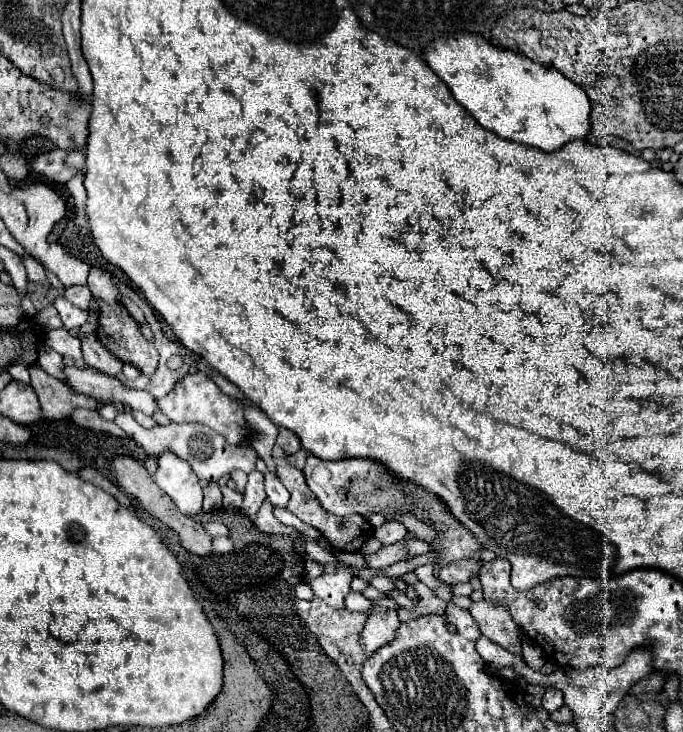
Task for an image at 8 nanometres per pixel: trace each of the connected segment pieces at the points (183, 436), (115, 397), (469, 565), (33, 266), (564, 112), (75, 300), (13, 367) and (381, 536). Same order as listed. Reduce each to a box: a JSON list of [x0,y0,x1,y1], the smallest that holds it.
[[115,411,257,483],[63,367,159,415],[439,559,481,585],[23,255,49,285],[423,35,591,153],[65,285,91,309],[7,363,29,383],[375,521,407,545]]

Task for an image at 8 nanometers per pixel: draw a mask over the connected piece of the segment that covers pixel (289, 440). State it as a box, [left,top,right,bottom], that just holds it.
[277,429,301,455]

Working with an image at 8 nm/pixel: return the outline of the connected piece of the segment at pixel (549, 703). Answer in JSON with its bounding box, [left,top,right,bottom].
[543,689,563,711]

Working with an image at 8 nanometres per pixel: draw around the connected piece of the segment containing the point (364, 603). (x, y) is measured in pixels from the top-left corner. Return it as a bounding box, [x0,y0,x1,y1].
[345,591,372,611]

